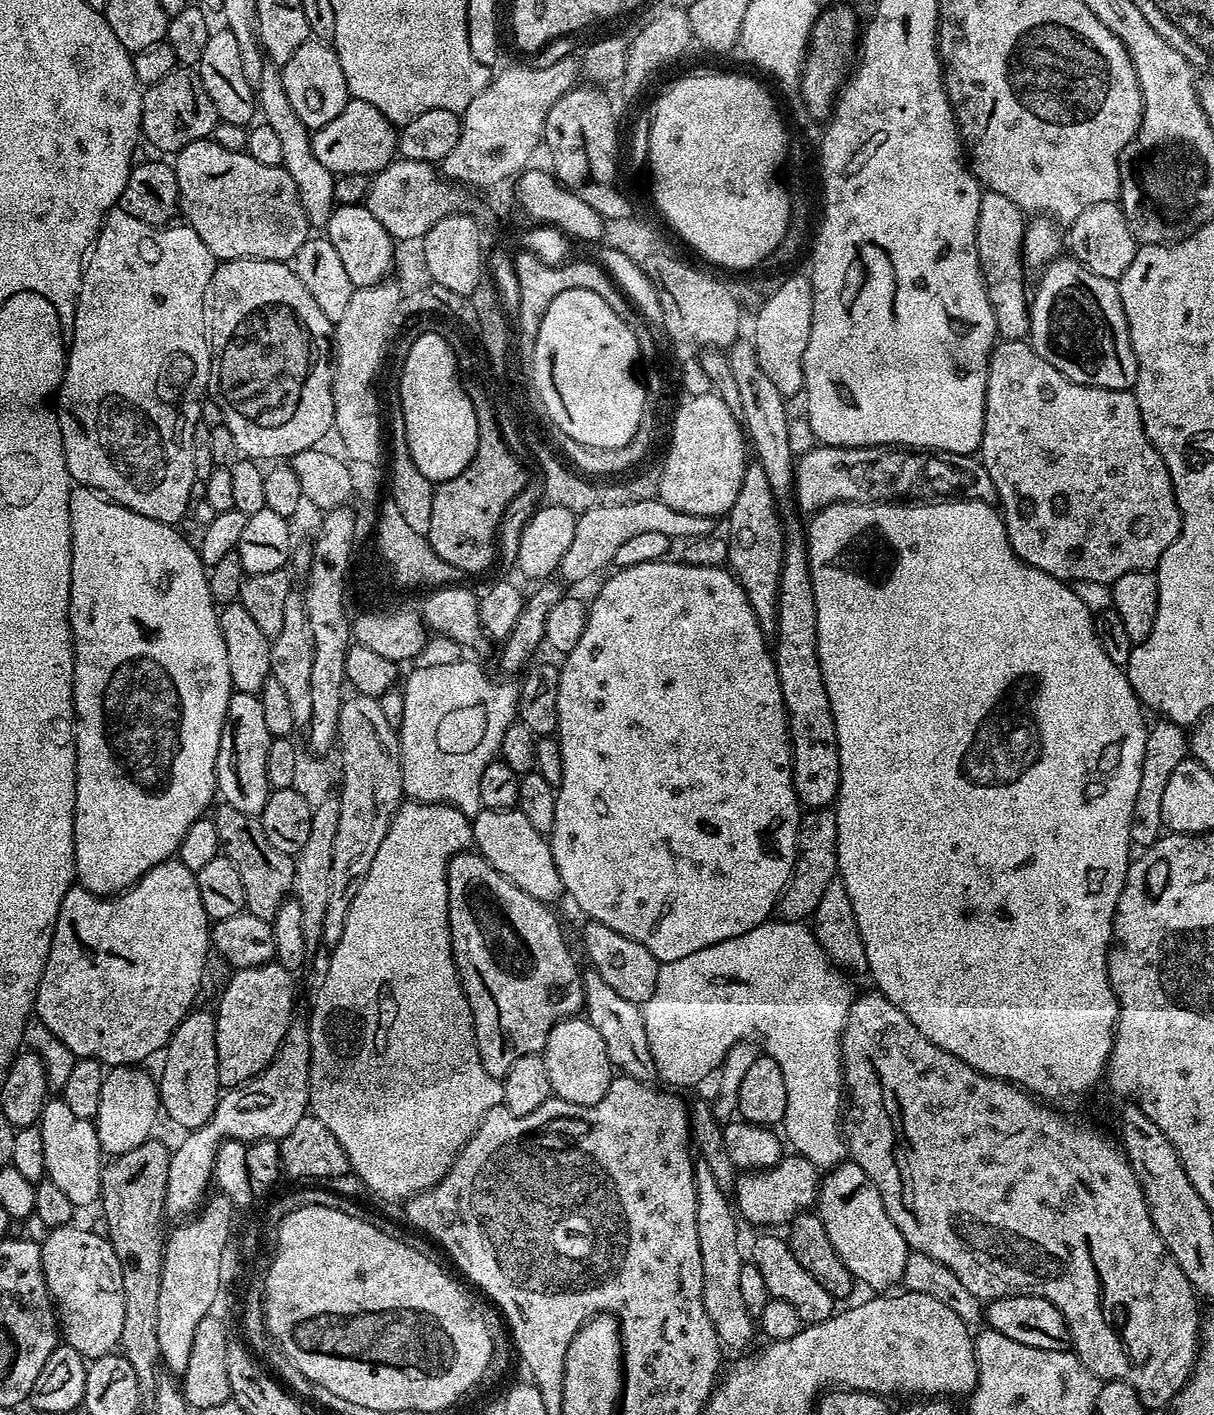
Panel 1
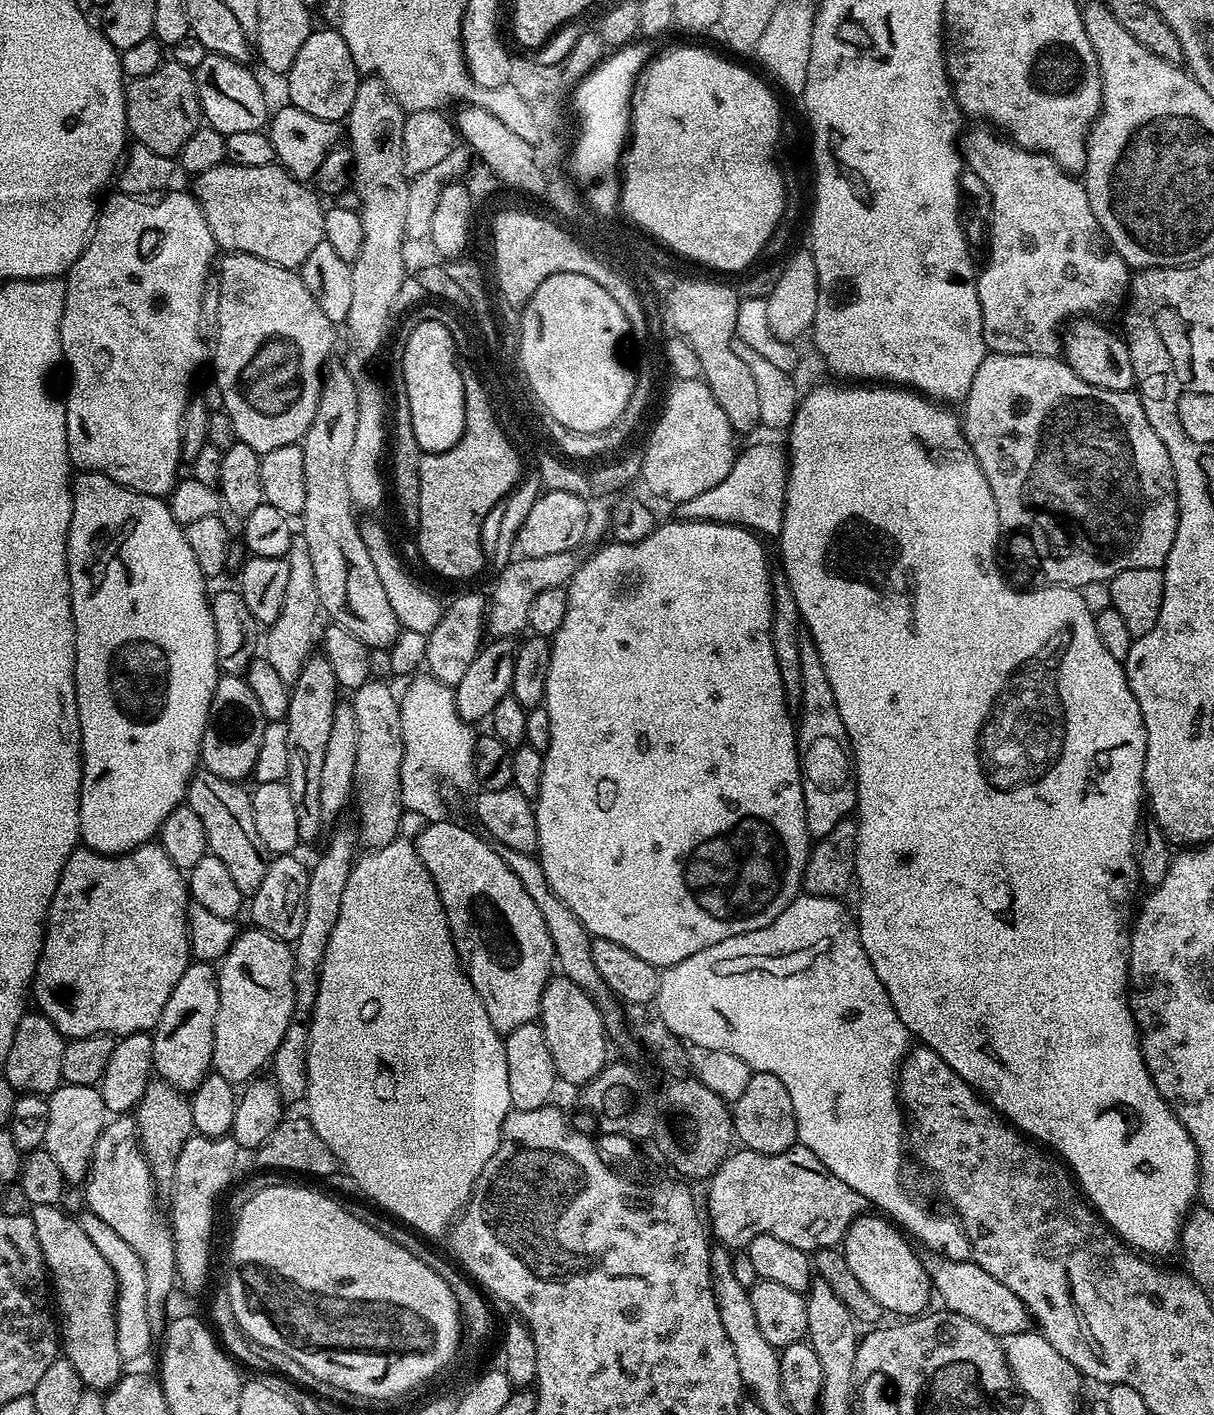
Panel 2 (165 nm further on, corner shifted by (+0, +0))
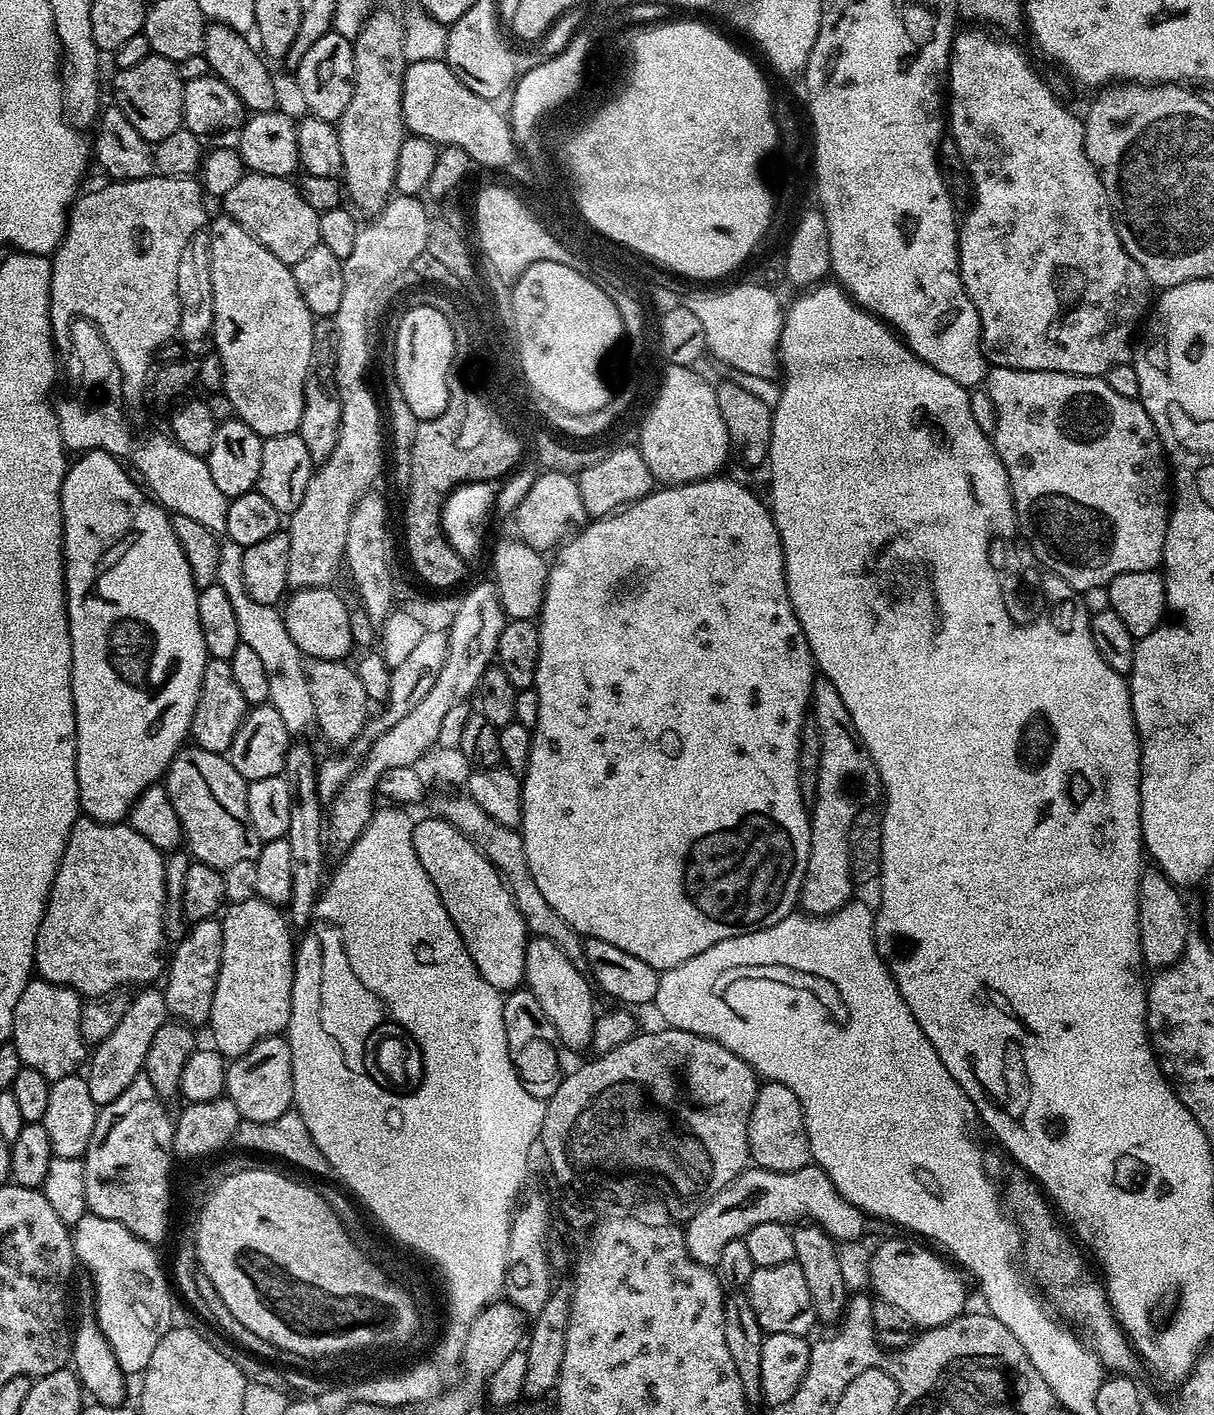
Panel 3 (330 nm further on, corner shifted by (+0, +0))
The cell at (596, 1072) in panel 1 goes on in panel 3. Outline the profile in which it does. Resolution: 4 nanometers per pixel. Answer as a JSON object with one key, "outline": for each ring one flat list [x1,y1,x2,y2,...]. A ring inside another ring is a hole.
{"outline":[[532,936,526,946,526,970,524,984,527,991,538,998,548,1021,554,1026,556,1038,565,1049,580,1052,591,1045,594,1026,598,1015,596,1000,592,997,593,985,582,971,581,965,570,962,550,938]]}

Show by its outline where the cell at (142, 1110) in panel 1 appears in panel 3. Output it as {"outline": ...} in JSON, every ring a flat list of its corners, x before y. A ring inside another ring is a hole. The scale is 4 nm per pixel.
{"outline":[[148,986,137,992,140,993,132,996,126,1018,118,1022,118,1027,110,1033,110,1038,95,1045,87,1061,86,1079,90,1086,90,1098,94,1098,98,1106,114,1102,134,1082,136,1076,144,1072,146,1054,150,1054,150,1042,154,1042,154,1034,158,1034,158,1030,162,1030,162,1026,169,1023,168,1007,159,987]]}

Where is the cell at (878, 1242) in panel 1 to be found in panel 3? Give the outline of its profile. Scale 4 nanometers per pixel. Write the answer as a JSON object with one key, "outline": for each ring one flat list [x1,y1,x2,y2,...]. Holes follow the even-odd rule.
{"outline":[[884,1240,877,1246,868,1264,868,1280,873,1288,871,1291,879,1299,898,1306,898,1310,905,1312,906,1318,910,1318,920,1330,942,1326,963,1316,966,1311,964,1303,968,1300,968,1292,964,1289,965,1277,955,1267,948,1268,949,1261,940,1260,939,1251,908,1240]]}

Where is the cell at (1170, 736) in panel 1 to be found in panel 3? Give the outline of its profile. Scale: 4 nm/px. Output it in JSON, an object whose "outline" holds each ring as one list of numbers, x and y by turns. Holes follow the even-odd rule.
{"outline":[[1159,870,1141,871,1140,897,1138,898,1138,922,1140,923,1140,953,1144,955,1145,965,1149,969,1159,970,1177,964,1184,955,1184,947,1188,945,1188,912,1184,909,1184,900,1180,897,1181,889,1169,880,1168,876]]}

